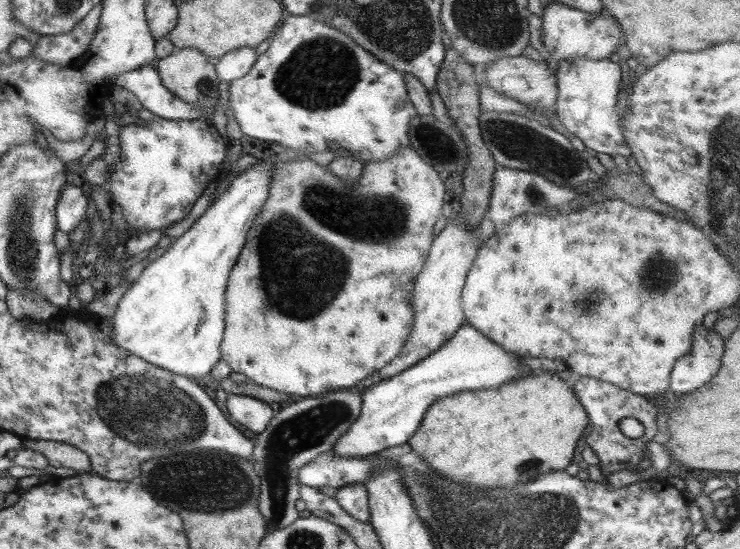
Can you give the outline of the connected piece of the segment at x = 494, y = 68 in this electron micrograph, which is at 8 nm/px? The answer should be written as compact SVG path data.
M522 54L516 57L501 58L480 67L483 70L481 83L489 85L495 92L521 102L526 106L540 105L545 110L556 112L556 96L558 93L556 75L549 71L547 63L524 57Z

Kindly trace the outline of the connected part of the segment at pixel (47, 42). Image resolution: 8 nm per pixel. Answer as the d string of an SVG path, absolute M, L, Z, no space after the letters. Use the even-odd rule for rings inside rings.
M102 2L89 10L78 24L68 32L55 34L55 36L42 36L36 44L27 46L27 50L25 50L25 40L23 38L13 40L11 58L17 60L31 55L41 61L61 66L73 63L93 38L101 9Z

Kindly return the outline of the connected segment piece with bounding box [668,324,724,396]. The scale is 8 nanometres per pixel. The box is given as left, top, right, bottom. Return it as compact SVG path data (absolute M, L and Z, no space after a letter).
M695 325L689 350L674 362L668 391L686 396L703 387L719 371L723 351L724 341L713 330Z

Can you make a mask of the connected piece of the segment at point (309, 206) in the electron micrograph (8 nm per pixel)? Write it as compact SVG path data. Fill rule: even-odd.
M400 146L395 154L381 162L363 165L361 176L354 184L341 182L327 166L317 165L308 158L278 162L271 170L268 197L248 230L246 241L231 269L225 289L224 331L220 344L220 359L229 366L231 373L245 375L248 382L290 395L293 399L315 397L336 390L349 390L365 376L387 366L401 352L414 321L412 287L423 268L431 248L433 224L444 209L444 186L437 172L427 166L411 148Z

